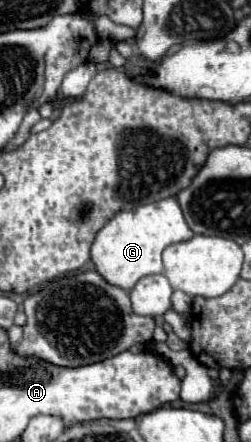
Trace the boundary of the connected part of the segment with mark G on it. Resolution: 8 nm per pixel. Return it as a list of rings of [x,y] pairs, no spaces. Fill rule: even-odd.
[[[171,196],[155,204],[145,204],[133,210],[117,212],[95,238],[95,244],[91,246],[91,260],[95,264],[95,270],[109,284],[119,286],[123,290],[131,290],[139,278],[163,272],[161,252],[169,244],[185,242],[191,236],[193,230],[187,226],[177,198]]]

